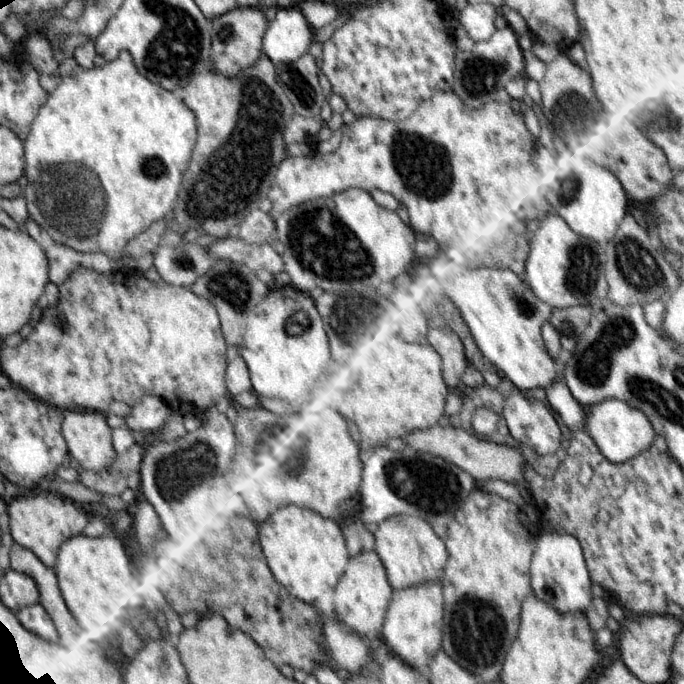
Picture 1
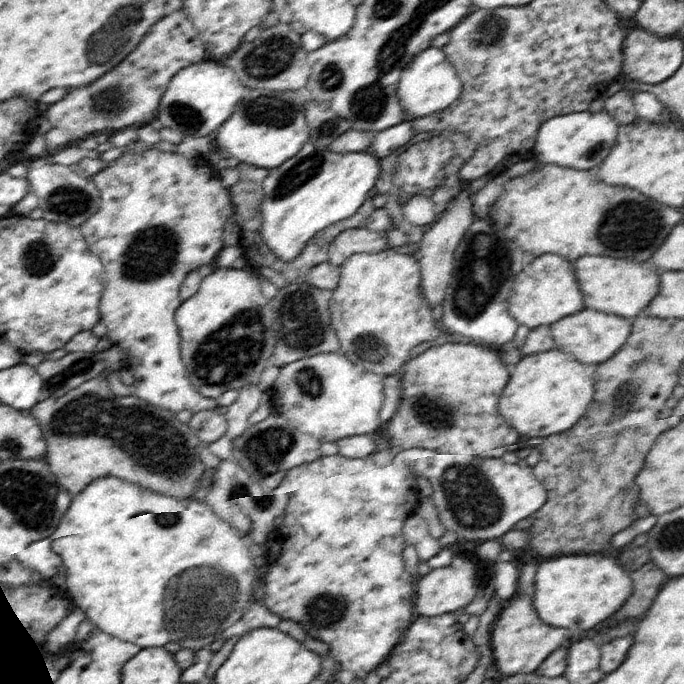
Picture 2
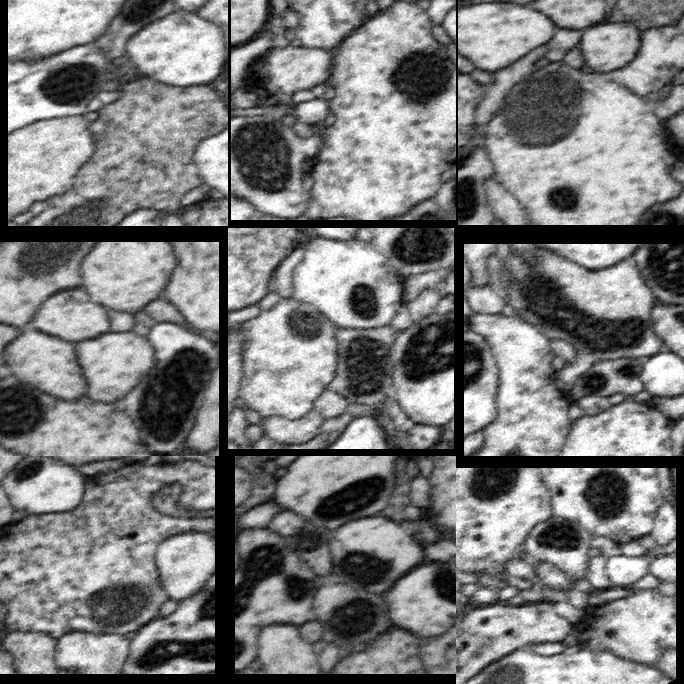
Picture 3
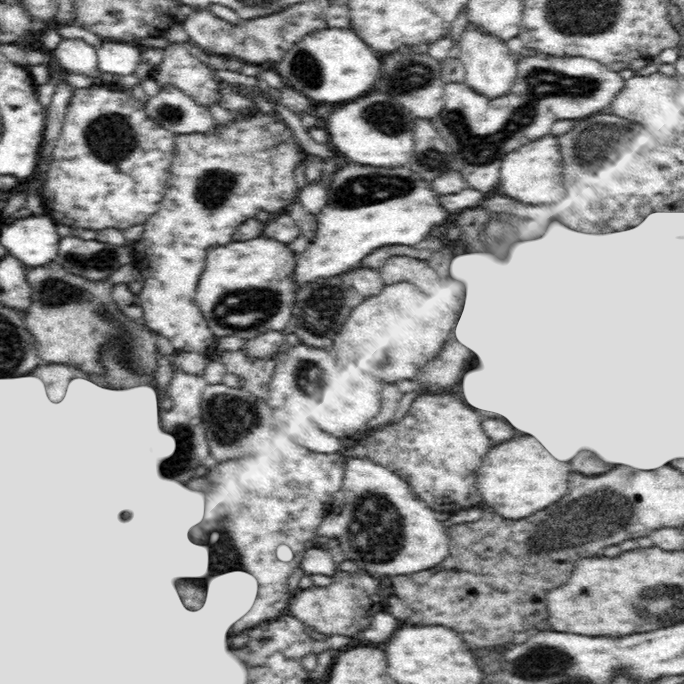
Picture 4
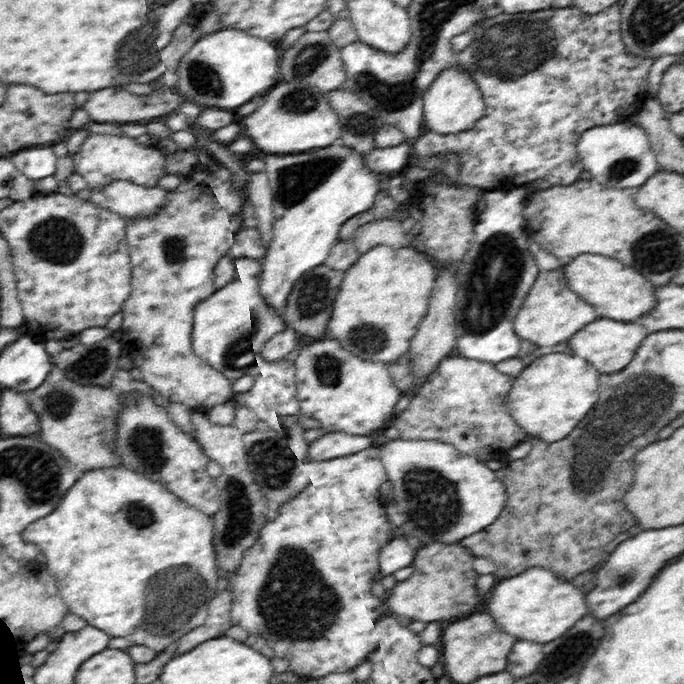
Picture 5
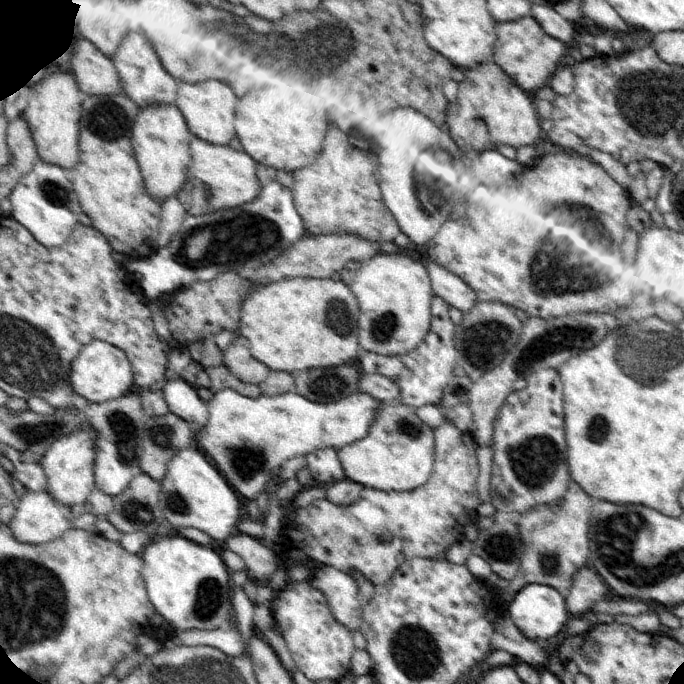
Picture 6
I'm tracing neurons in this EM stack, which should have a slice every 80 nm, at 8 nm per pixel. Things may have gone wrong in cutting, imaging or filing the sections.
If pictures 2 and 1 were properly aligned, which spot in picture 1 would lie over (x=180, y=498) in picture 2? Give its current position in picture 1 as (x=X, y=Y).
(x=178, y=201)

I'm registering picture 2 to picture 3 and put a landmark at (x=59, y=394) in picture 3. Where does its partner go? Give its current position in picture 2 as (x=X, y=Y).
(x=592, y=255)

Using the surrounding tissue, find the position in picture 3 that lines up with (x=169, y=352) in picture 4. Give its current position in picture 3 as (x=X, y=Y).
(x=508, y=307)

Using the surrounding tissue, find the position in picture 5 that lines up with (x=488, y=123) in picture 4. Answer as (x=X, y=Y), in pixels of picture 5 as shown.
(x=395, y=67)

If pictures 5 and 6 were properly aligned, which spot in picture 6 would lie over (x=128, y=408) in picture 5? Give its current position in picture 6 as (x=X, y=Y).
(x=515, y=497)

